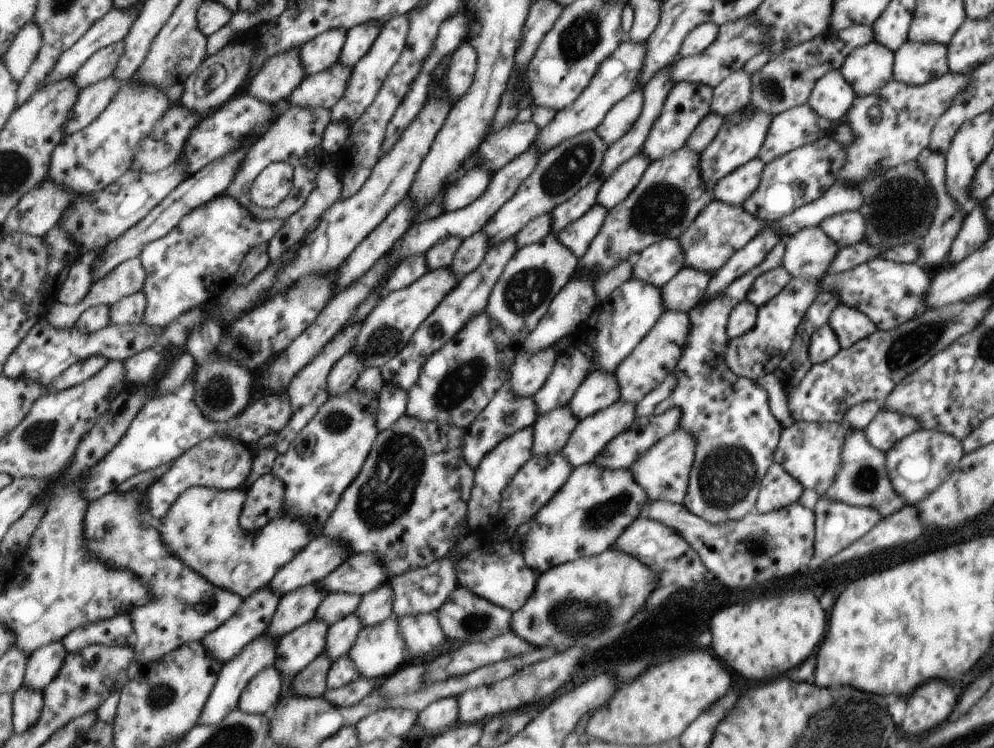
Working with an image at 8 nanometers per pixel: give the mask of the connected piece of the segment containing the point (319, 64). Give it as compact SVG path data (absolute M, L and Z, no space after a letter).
M331 29L304 44L301 49L301 62L305 74L319 74L338 64L348 34L348 29Z

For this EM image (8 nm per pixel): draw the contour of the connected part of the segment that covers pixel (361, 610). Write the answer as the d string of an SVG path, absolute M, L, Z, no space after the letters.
M388 584L378 586L368 593L361 595L361 600L355 609L355 616L361 626L379 624L392 615L393 590Z

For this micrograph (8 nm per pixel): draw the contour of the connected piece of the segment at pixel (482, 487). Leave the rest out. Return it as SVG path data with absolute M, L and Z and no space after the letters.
M525 427L493 447L489 454L481 460L478 467L474 468L474 488L467 503L468 524L471 530L485 525L500 512L501 492L514 478L515 472L533 456L533 452L534 429Z

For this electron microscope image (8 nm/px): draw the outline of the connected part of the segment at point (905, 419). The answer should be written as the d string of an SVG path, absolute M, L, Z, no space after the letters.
M879 409L864 428L864 432L866 439L879 449L879 452L886 453L899 439L905 438L919 428L921 425L911 416Z

